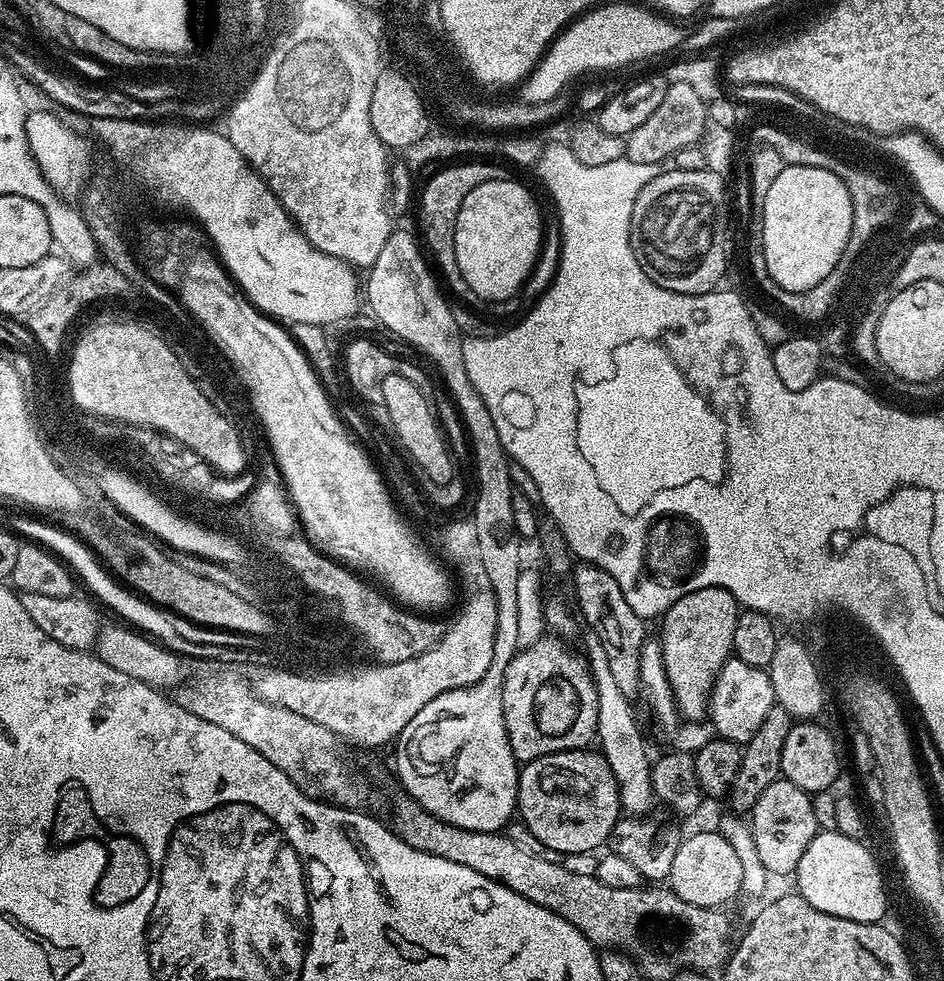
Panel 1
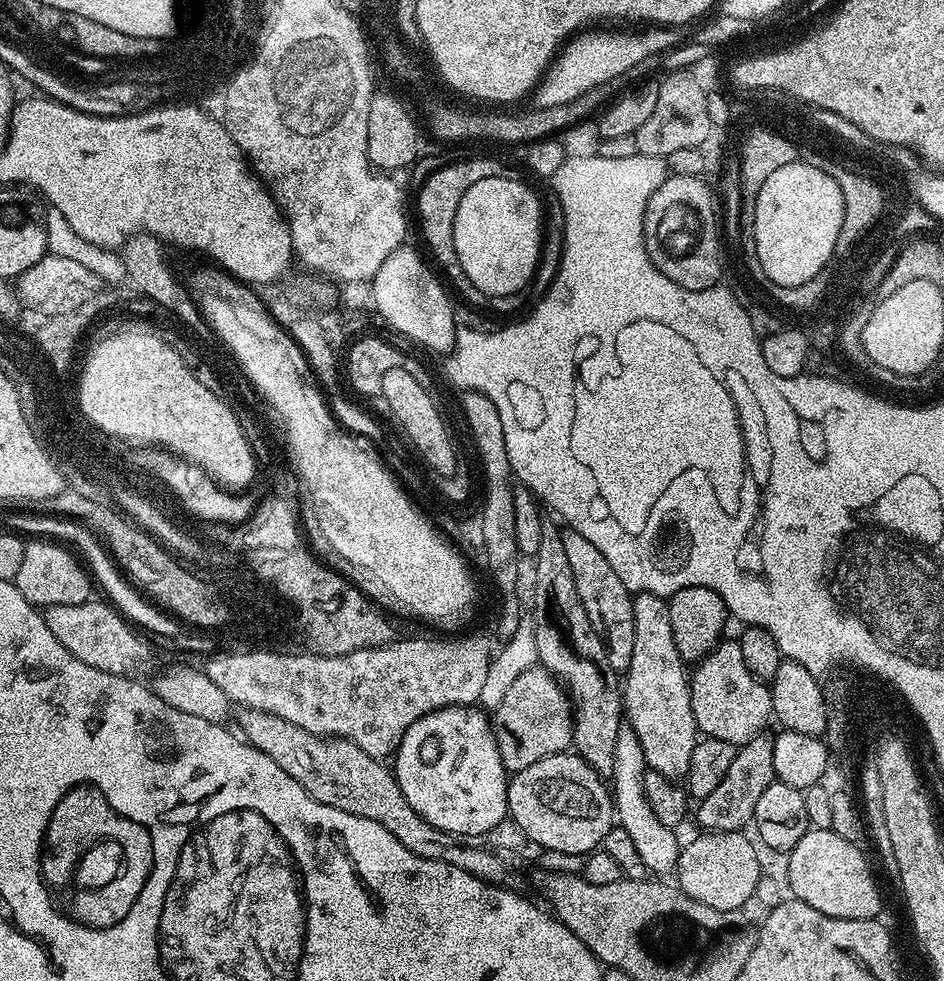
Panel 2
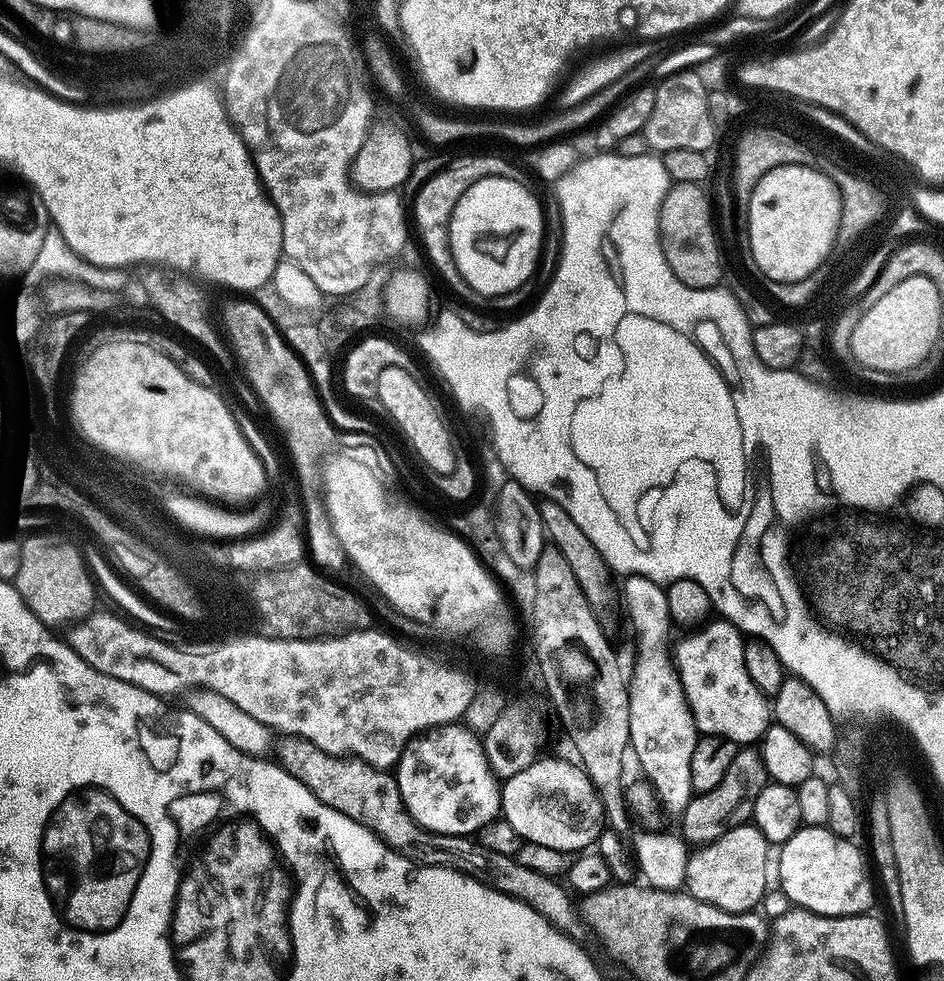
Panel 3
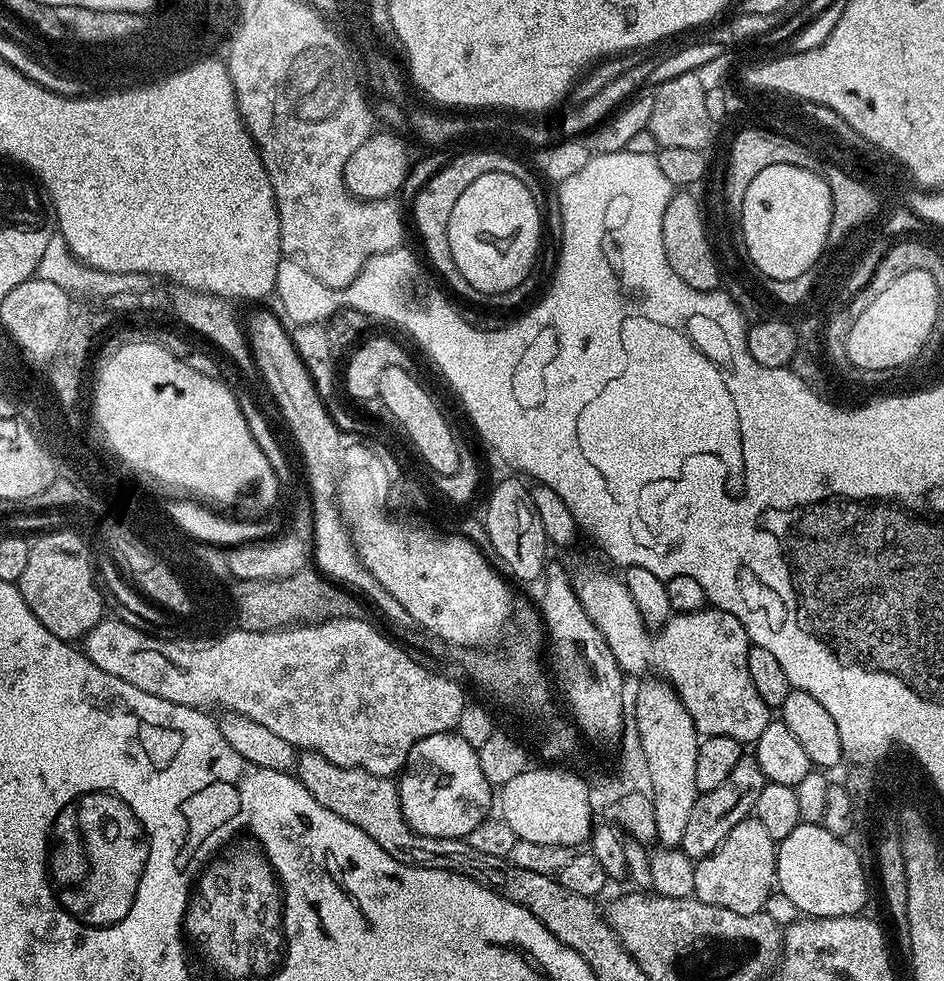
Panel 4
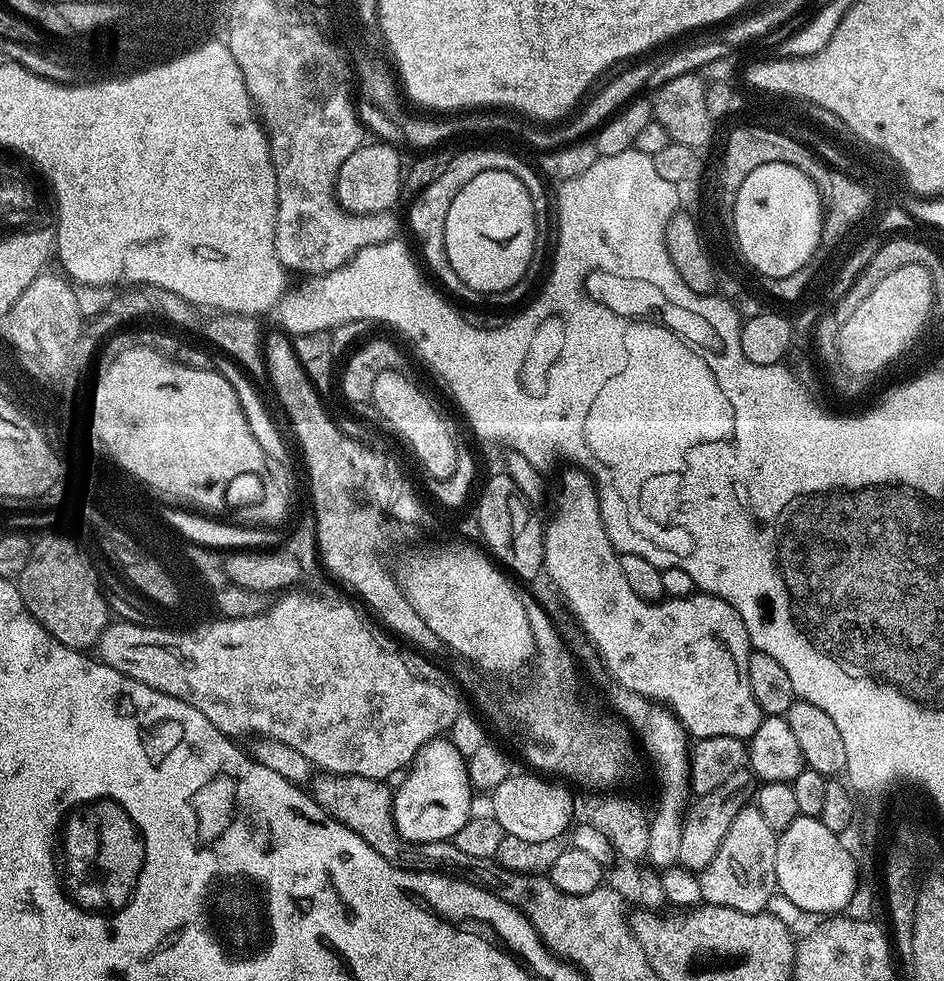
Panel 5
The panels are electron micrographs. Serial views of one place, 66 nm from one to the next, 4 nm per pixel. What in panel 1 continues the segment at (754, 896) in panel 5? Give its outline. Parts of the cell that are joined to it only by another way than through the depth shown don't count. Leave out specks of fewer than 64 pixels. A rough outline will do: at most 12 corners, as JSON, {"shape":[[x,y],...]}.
{"shape":[[719,831],[681,839],[666,884],[690,906],[741,895],[742,863]]}

